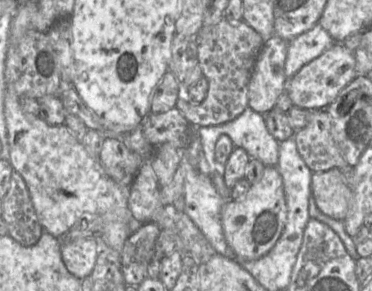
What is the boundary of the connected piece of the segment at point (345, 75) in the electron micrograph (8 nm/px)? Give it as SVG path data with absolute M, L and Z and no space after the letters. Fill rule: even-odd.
M334 43L319 57L304 65L293 77L287 80L286 93L293 106L307 110L325 109L334 101L337 94L356 77L353 51L341 43Z

